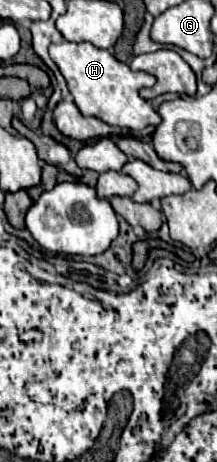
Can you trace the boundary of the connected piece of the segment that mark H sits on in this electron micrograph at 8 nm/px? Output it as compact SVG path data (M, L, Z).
M62 41L58 45L50 45L50 57L64 75L74 103L82 115L92 115L108 125L126 129L144 129L146 125L158 125L162 121L152 103L138 95L142 87L152 87L156 83L150 73L132 71L126 63L118 61L108 49L98 49L86 41Z

